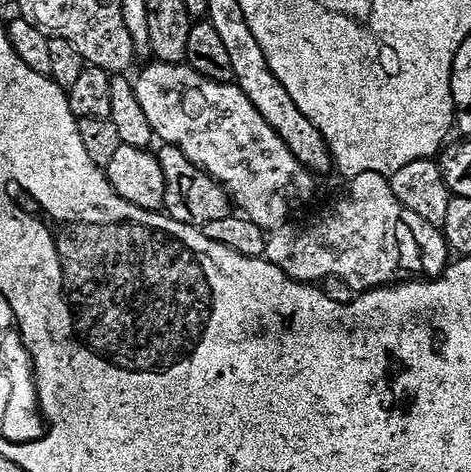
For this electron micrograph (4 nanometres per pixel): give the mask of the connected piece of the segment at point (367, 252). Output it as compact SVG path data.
M363 171L344 182L345 190L322 211L318 217L302 225L286 223L268 230L265 238L265 260L275 263L291 279L320 283L327 276L341 279L355 291L377 289L406 279L432 279L444 271L451 257L451 250L445 243L444 232L438 226L427 223L415 211L403 207L389 186L384 173Z

